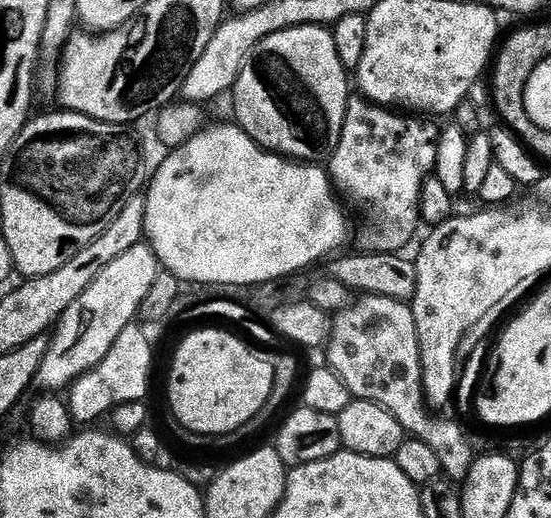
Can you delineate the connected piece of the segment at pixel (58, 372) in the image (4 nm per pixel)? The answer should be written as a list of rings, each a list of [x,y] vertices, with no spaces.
[[[148,243],[131,247],[131,251],[123,251],[123,255],[119,255],[119,259],[115,259],[115,263],[107,263],[107,267],[103,267],[103,271],[99,271],[99,279],[95,279],[95,283],[91,283],[91,287],[87,287],[87,291],[83,291],[83,295],[79,295],[79,299],[75,299],[75,303],[71,303],[71,307],[67,307],[67,311],[57,322],[55,332],[51,337],[49,351],[37,372],[36,384],[42,385],[45,388],[42,390],[45,391],[61,391],[57,389],[65,391],[83,374],[89,373],[99,363],[103,363],[107,351],[111,351],[111,347],[115,347],[115,339],[119,339],[119,335],[123,335],[125,328],[134,324],[136,317],[133,316],[138,316],[141,313],[141,304],[147,299],[158,272],[157,254],[154,253],[153,246]]]

